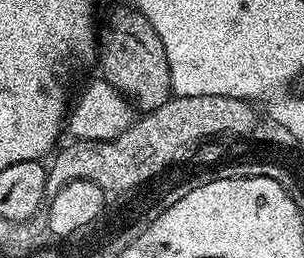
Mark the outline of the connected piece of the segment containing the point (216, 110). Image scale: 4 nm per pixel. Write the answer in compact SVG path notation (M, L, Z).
M225 95L172 96L171 100L166 101L161 107L144 112L140 121L139 118L134 120L130 128L113 139L72 140L71 145L65 146L63 150L60 148L47 165L47 197L57 195L61 187L74 181L92 181L108 194L127 193L150 179L151 167L167 165L176 156L186 158L200 142L222 138L222 133L228 133L231 137L254 134L257 126L255 109L256 106L250 101Z

